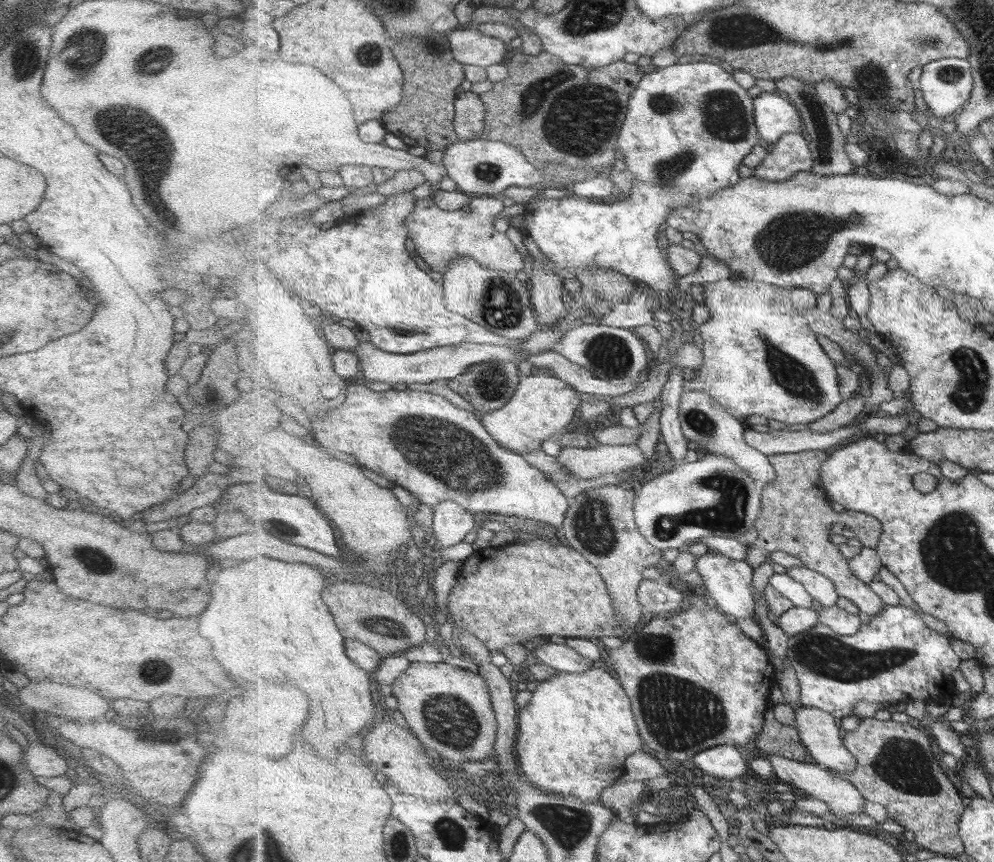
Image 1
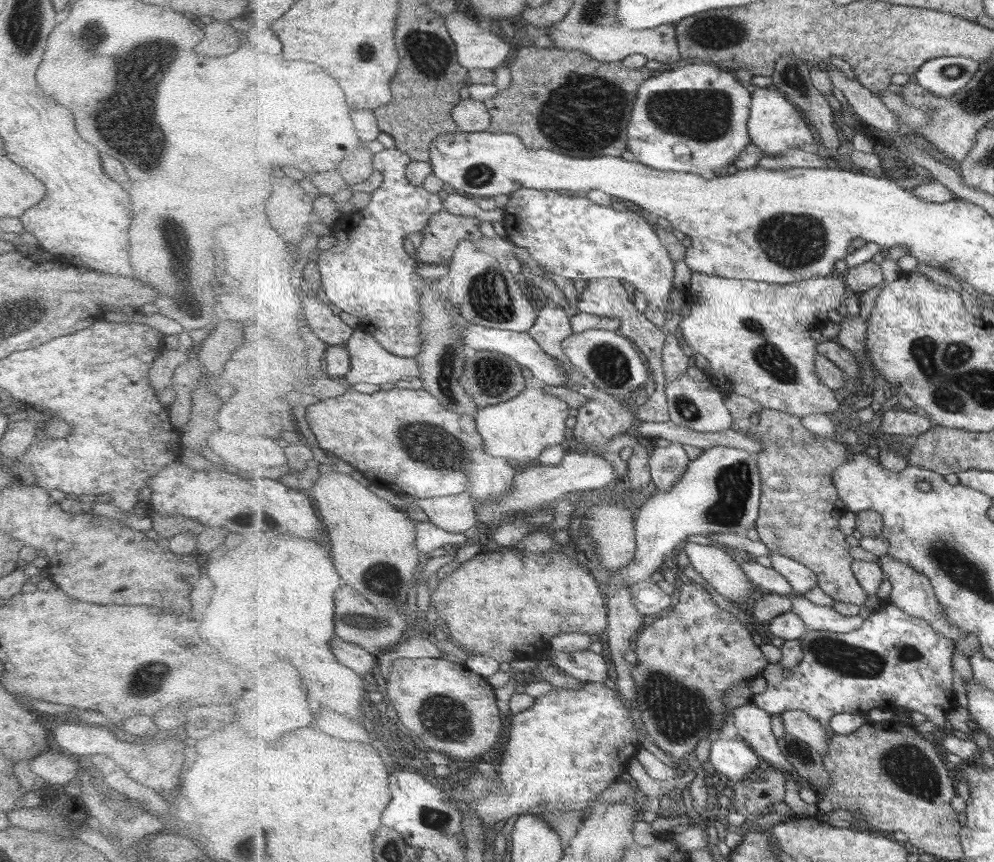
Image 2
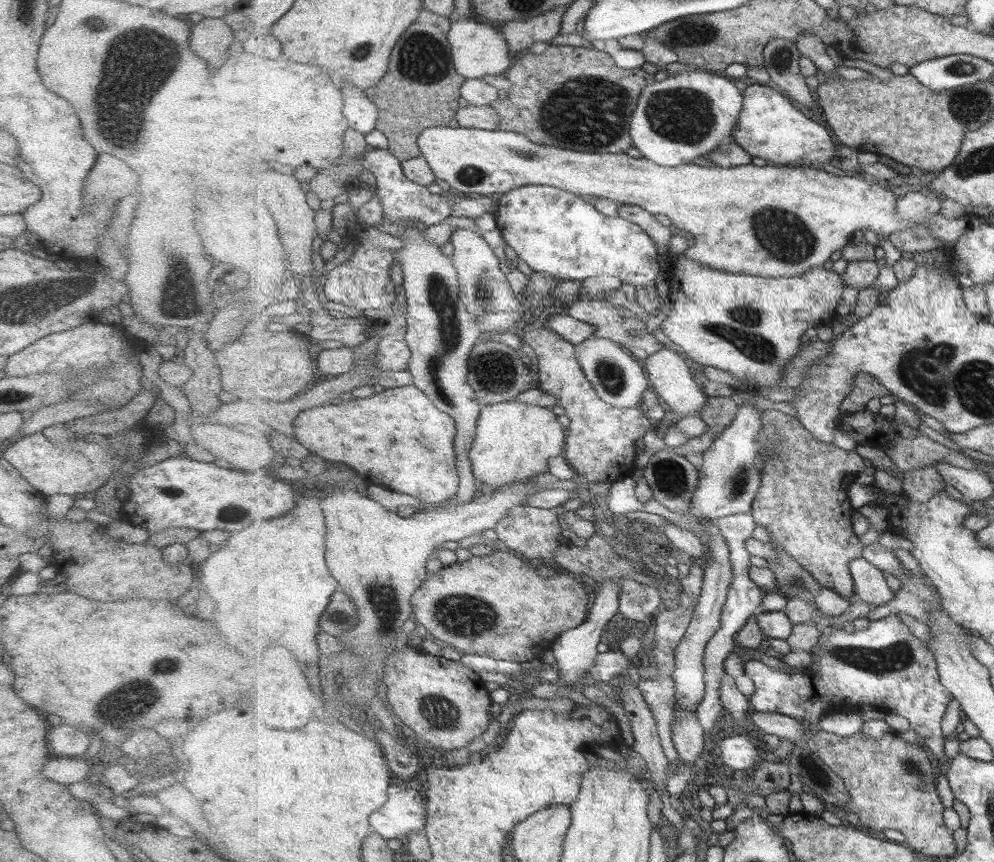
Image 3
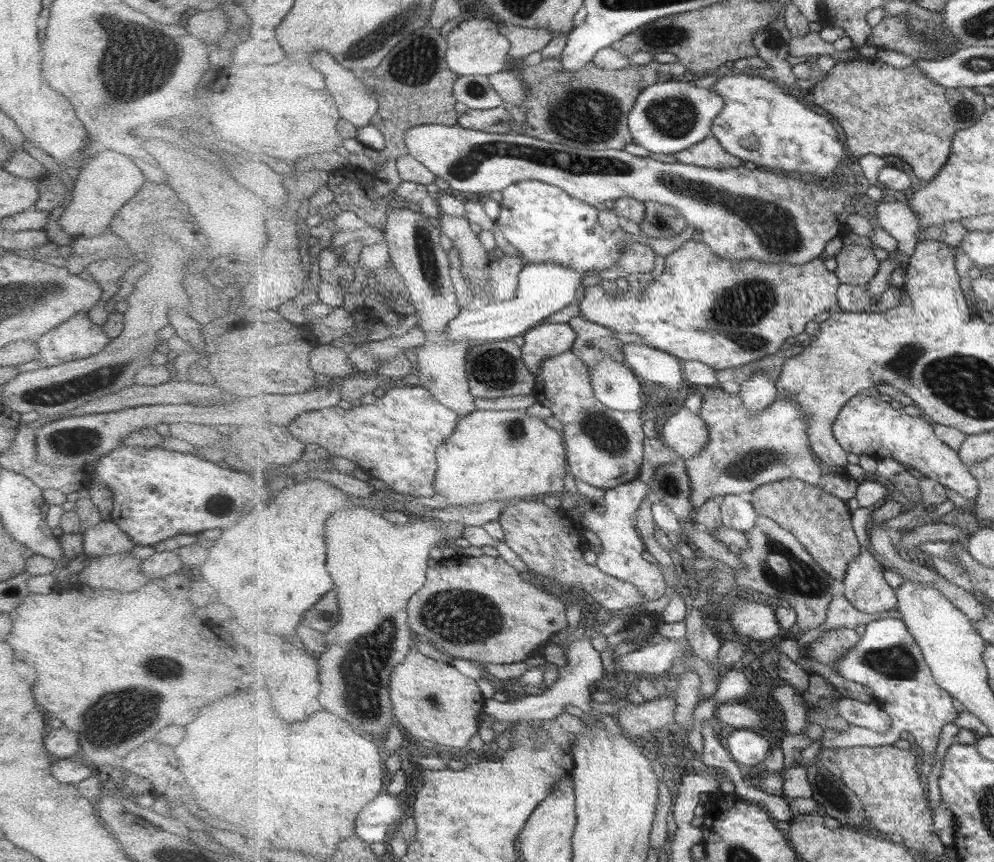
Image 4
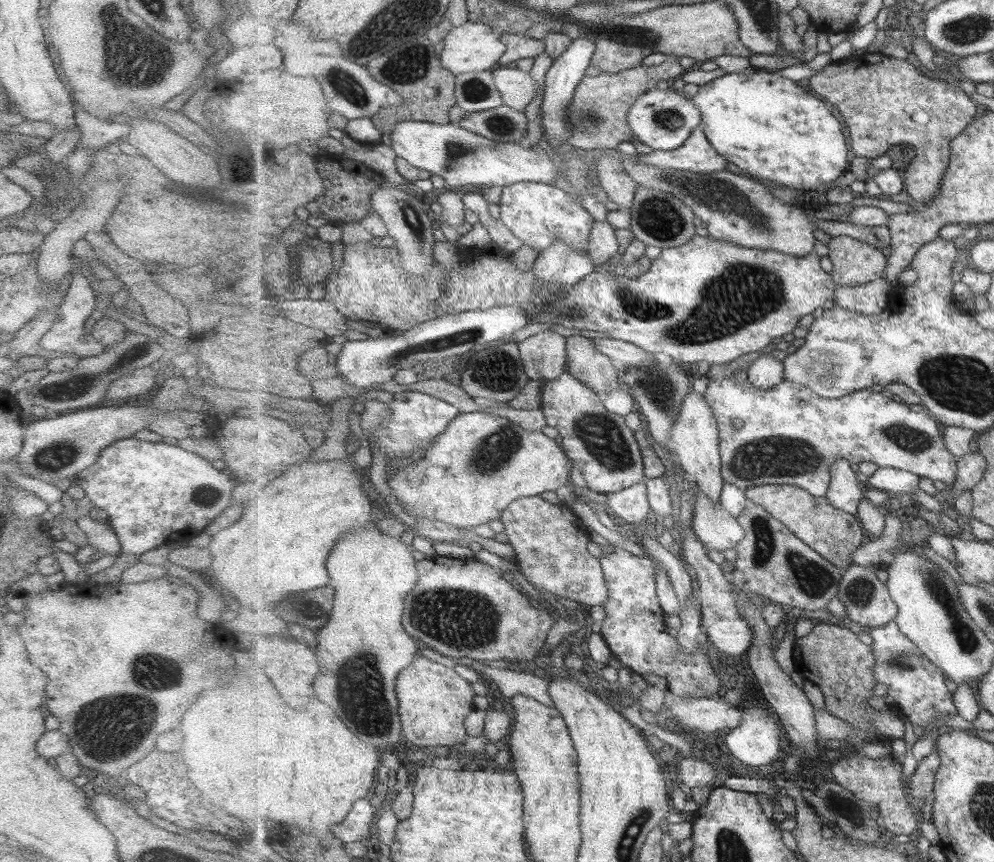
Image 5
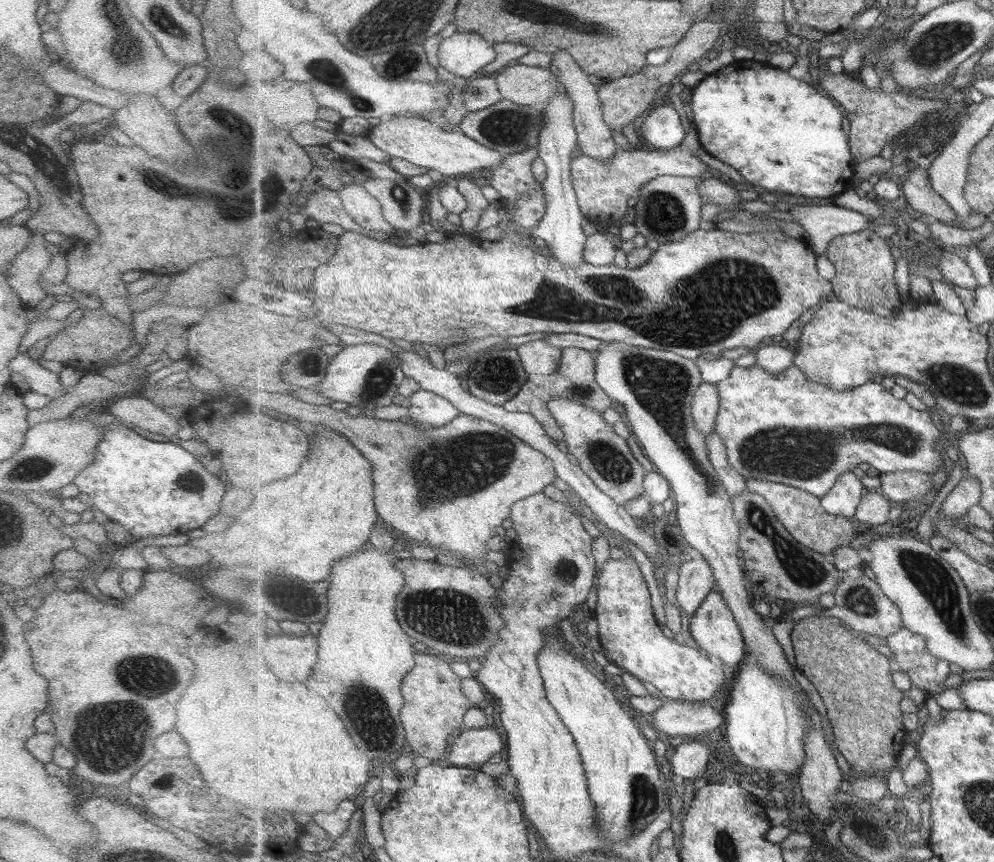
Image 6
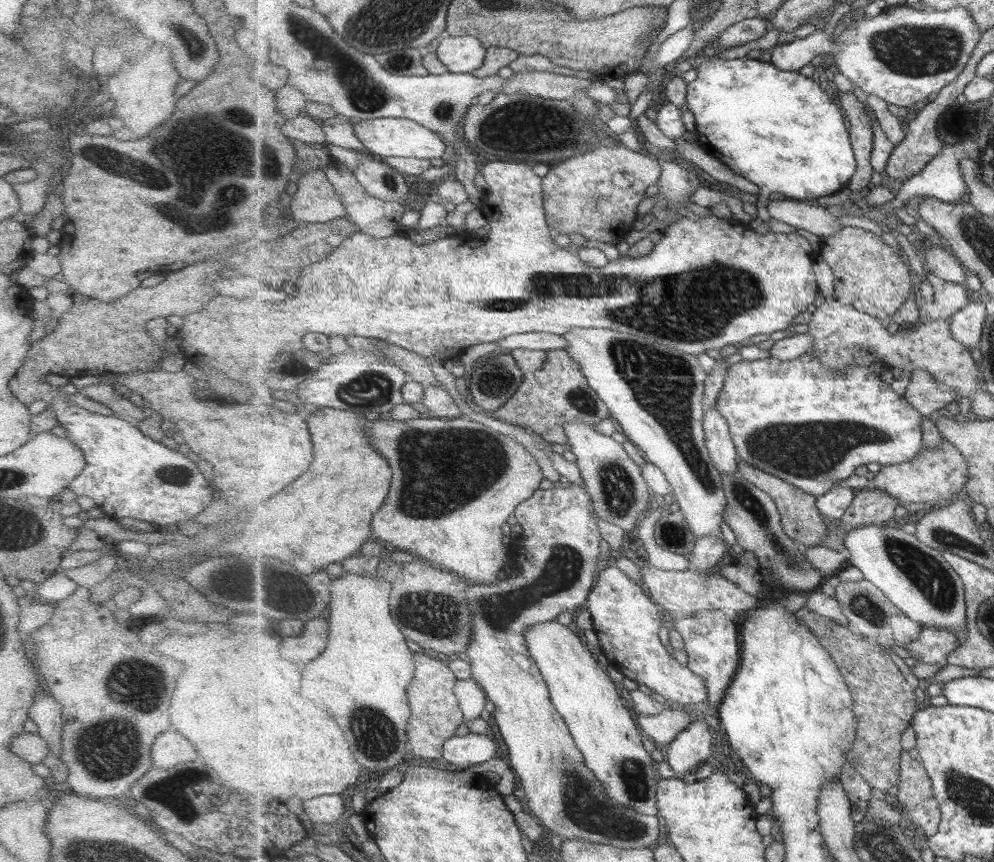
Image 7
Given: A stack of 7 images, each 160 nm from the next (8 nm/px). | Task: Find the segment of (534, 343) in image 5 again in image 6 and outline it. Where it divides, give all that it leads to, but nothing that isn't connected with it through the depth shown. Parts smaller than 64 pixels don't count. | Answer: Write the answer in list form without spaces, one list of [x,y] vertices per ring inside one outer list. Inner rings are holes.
[[[545,338],[519,345],[516,350],[520,353],[525,370],[529,375],[550,375],[559,370],[562,349],[555,348]]]

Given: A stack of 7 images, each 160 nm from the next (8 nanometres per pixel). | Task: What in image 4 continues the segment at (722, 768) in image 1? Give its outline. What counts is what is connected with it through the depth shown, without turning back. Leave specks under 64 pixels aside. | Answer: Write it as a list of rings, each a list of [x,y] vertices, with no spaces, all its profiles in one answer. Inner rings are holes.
[[[736,729],[728,738],[727,748],[731,757],[740,764],[755,766],[763,763],[771,752],[767,738],[752,729]]]

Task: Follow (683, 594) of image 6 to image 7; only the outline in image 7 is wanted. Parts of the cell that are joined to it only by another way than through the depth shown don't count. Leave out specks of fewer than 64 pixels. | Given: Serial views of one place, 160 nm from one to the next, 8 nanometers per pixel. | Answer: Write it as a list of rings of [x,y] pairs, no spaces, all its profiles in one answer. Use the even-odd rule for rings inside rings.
[[[704,536],[698,539],[693,552],[687,555],[690,560],[691,570],[708,575],[716,570],[717,562],[722,561],[728,545],[717,537]]]

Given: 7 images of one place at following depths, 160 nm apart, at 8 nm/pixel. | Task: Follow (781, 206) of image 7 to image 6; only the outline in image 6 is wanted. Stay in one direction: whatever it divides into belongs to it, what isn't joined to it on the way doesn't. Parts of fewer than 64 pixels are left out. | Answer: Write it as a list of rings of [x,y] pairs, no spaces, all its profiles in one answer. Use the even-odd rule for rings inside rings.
[[[834,204],[795,205],[788,212],[809,233],[808,243],[816,249],[818,255],[825,255],[830,242],[835,238],[867,229],[867,223],[875,221],[859,212]]]

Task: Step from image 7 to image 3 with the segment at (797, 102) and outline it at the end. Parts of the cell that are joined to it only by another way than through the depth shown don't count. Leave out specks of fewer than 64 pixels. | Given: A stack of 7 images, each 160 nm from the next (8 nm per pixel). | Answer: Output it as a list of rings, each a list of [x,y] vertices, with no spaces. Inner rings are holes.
[[[748,83],[744,91],[744,110],[733,129],[732,141],[753,157],[763,158],[771,167],[792,167],[811,169],[835,158],[837,146],[831,132],[819,122],[797,110],[782,90],[774,85]]]

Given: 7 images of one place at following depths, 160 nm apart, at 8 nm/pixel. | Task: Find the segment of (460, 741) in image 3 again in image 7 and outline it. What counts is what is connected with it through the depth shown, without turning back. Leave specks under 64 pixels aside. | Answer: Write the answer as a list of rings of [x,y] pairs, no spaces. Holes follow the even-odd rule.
[[[415,654],[416,675],[409,685],[408,698],[412,705],[413,720],[409,722],[409,744],[415,758],[440,760],[444,756],[446,740],[459,733],[464,723],[464,711],[456,696],[458,680],[447,665],[447,659],[435,655]]]

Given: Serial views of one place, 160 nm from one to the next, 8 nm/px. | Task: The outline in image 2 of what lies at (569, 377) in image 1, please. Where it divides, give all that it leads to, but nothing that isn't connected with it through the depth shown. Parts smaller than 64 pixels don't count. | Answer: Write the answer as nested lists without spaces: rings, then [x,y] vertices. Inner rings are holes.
[[[384,149],[375,155],[373,155],[373,169],[378,171],[382,175],[382,181],[380,186],[372,193],[372,199],[370,201],[369,207],[367,210],[363,210],[359,212],[359,215],[363,216],[362,222],[353,222],[353,213],[350,213],[345,216],[347,222],[349,222],[349,226],[351,226],[351,230],[353,232],[345,232],[345,234],[339,234],[336,232],[336,229],[333,229],[333,235],[337,239],[337,243],[330,248],[330,250],[320,251],[317,250],[318,254],[311,253],[310,257],[315,258],[316,263],[318,264],[319,272],[322,276],[322,287],[324,288],[324,299],[329,300],[335,306],[339,307],[343,312],[347,312],[357,319],[359,319],[359,327],[362,330],[367,331],[369,334],[372,334],[379,343],[381,343],[391,354],[395,354],[397,356],[403,356],[407,358],[416,358],[416,356],[421,352],[422,345],[422,330],[420,329],[420,322],[423,320],[422,317],[422,308],[420,302],[422,301],[422,290],[426,287],[427,281],[421,277],[419,277],[415,273],[415,268],[418,265],[415,260],[407,254],[407,250],[405,250],[404,245],[404,236],[407,233],[419,232],[423,231],[427,228],[429,224],[430,218],[443,211],[443,194],[442,193],[431,193],[427,192],[423,186],[415,186],[411,184],[409,180],[406,178],[406,169],[408,165],[411,163],[411,157],[407,156],[407,154],[403,154],[403,152],[399,152],[396,149]],[[470,322],[464,328],[464,341],[472,352],[490,350],[513,357],[520,365],[530,369],[533,376],[545,382],[547,386],[566,386],[568,383],[568,374],[566,374],[566,370],[564,370],[562,364],[551,358],[541,348],[541,345],[537,344],[536,340],[533,340],[533,337],[528,332],[513,332],[499,330],[497,328],[487,328]]]

